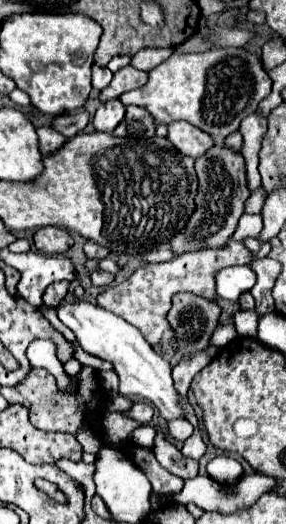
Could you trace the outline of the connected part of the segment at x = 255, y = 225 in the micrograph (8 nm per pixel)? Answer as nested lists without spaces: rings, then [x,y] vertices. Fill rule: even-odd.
[[[242,215],[242,217],[240,217],[240,223],[238,223],[238,229],[234,231],[232,239],[238,241],[238,243],[242,243],[242,241],[248,239],[248,237],[258,239],[260,233],[262,233],[262,228],[263,220],[260,215]]]

